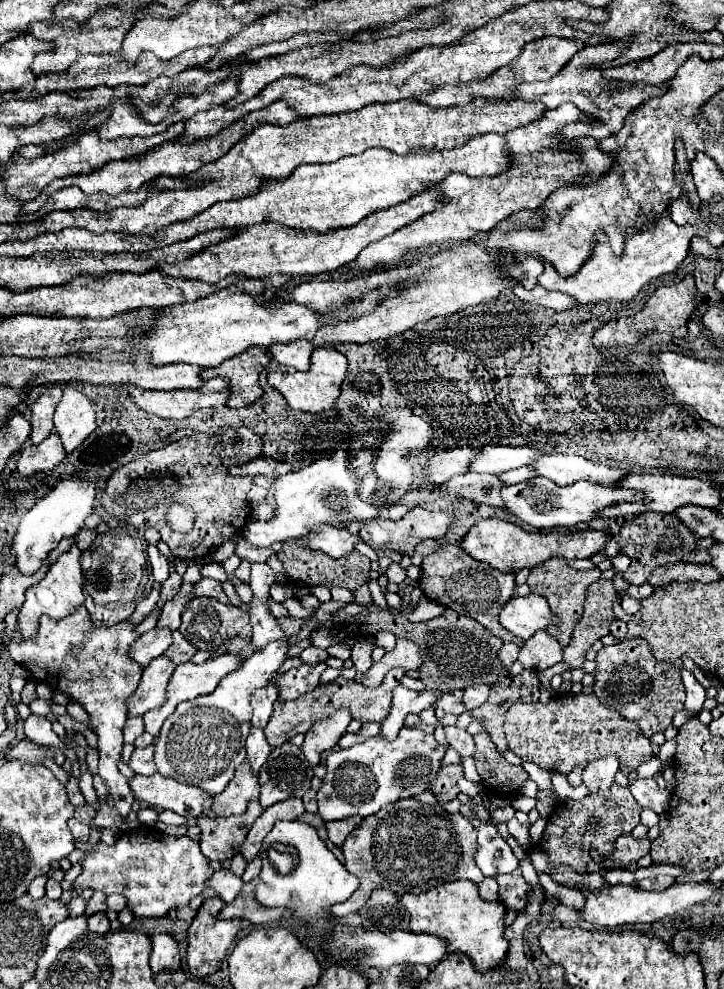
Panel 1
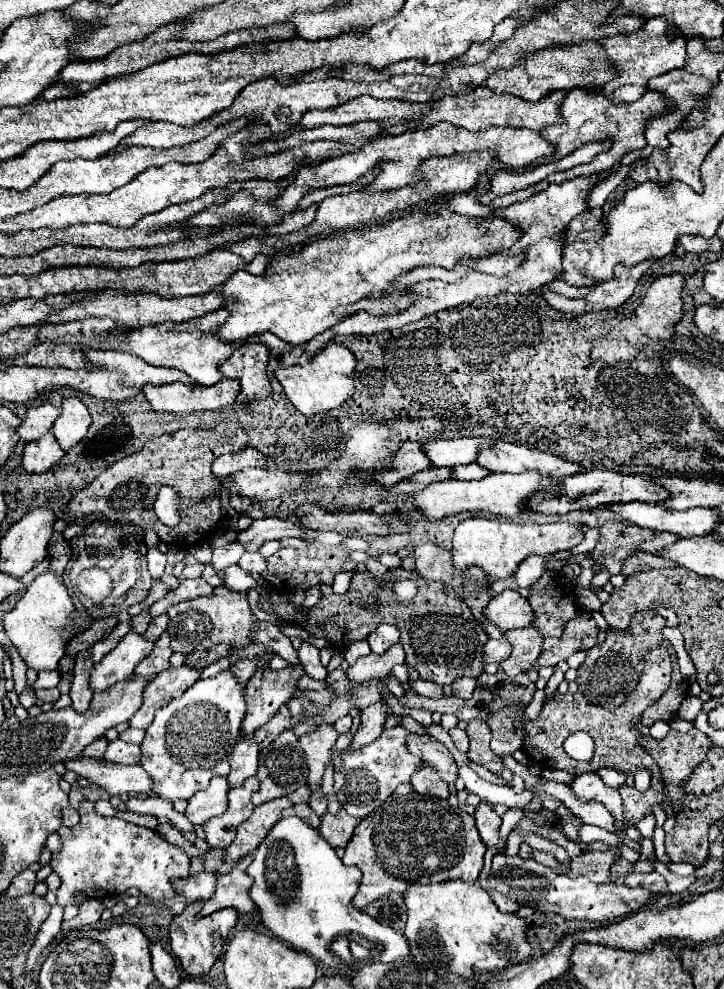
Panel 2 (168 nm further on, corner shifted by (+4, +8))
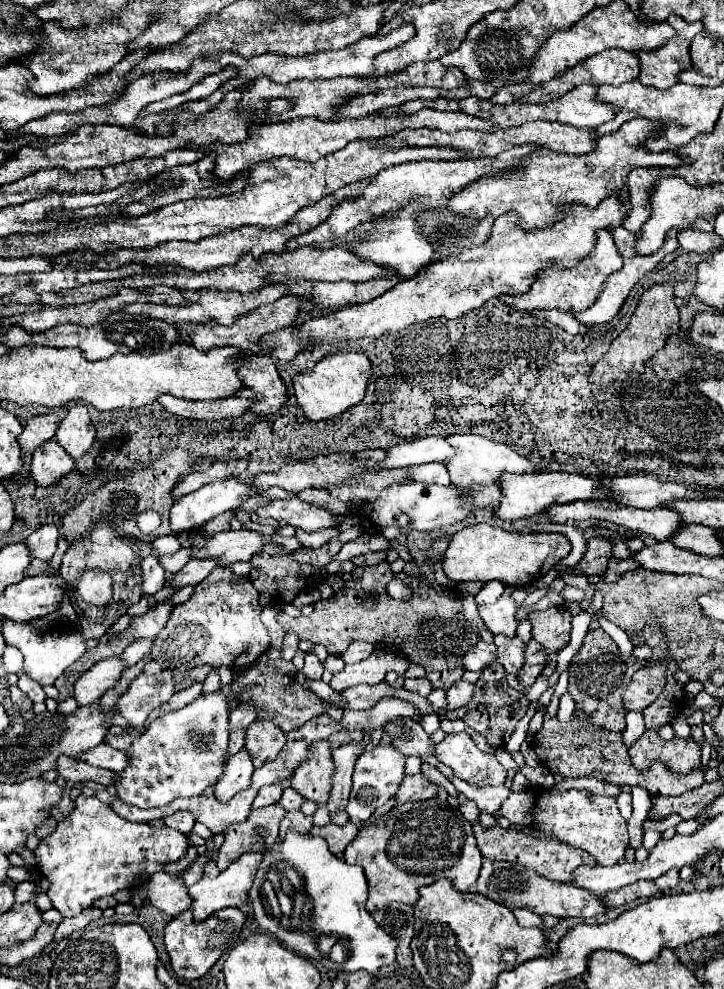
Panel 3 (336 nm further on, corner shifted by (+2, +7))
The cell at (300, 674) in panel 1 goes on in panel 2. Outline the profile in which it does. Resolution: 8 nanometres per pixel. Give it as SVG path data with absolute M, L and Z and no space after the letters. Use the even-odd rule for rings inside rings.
M300 664L284 670L256 670L246 686L248 712L242 722L242 734L254 734L256 728L272 720L278 708L294 696L298 680L304 674L306 672Z

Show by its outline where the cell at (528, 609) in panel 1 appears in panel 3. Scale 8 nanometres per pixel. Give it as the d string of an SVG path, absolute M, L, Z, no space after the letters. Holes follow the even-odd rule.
M502 595L492 605L480 605L478 613L492 635L506 635L514 637L516 633L516 601L510 595Z

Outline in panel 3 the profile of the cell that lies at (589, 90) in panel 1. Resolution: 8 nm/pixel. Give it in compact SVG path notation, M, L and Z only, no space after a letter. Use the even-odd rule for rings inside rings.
M670 15L668 23L676 29L676 37L672 37L662 49L652 53L638 53L642 73L640 81L644 85L656 87L656 89L670 89L680 81L680 73L692 69L690 59L690 41L694 35L702 31L702 21L686 23L678 15Z

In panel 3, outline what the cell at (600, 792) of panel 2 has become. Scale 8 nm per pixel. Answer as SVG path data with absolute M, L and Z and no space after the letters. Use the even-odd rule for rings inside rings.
M524 789L520 793L508 795L508 799L500 807L500 815L506 817L512 825L530 825L534 831L548 833L562 843L588 851L598 865L610 867L618 863L628 847L626 821L622 819L614 797L592 797L578 789L568 789L560 793L544 789L536 793L532 789Z

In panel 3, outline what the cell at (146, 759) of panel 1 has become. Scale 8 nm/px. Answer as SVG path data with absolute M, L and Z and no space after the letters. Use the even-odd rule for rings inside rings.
M102 743L94 749L90 749L90 753L82 753L82 757L78 757L90 765L96 765L96 767L102 767L102 769L110 769L110 771L124 771L124 767L128 765L128 759L126 759L126 753L124 751L118 751L118 749L112 749L110 745Z

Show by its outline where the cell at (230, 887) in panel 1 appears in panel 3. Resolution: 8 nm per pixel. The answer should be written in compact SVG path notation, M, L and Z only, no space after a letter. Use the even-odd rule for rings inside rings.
M164 871L154 873L154 877L146 883L146 901L170 917L176 917L192 905L182 877Z

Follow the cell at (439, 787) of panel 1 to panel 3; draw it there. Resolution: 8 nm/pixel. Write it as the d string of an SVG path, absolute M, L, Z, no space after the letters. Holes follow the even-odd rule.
M420 773L412 775L412 777L404 777L402 785L398 787L398 793L394 795L394 801L396 801L396 805L402 805L402 803L408 803L408 801L430 799L430 797L436 795L436 787L438 785L426 781Z

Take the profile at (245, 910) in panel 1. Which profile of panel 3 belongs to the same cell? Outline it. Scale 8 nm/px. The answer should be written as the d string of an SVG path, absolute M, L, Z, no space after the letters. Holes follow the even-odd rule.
M250 853L240 857L238 861L230 863L230 867L226 871L222 871L218 877L202 877L198 883L188 887L190 899L192 899L192 913L194 913L194 921L204 921L208 915L212 915L218 909L224 907L242 907L248 901L248 891L250 885L254 881L254 875L258 871L258 865L262 863L262 853Z

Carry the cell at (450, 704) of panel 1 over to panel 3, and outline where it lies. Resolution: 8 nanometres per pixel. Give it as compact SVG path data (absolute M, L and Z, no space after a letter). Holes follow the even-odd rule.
M426 677L422 679L404 679L404 689L410 689L412 693L420 693L422 697L428 697L432 693L432 685L430 681L426 681Z

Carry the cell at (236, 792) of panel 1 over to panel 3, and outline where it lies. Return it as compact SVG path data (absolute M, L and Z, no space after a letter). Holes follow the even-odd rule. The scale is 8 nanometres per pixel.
M178 811L178 813L174 813L174 815L166 815L164 819L164 825L166 827L172 827L172 829L178 829L180 833L184 833L184 835L188 835L190 831L192 831L192 827L194 827L194 815L190 813L190 811Z

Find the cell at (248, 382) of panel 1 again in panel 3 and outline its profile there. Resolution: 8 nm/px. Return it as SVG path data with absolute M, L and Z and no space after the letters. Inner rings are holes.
M254 355L240 369L240 377L246 387L262 393L262 399L252 405L252 411L258 415L276 413L280 407L288 403L288 393L282 377L276 371L270 355Z

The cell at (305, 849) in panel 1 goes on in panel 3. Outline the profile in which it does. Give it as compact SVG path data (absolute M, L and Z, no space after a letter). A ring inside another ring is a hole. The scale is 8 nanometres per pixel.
M296 831L286 833L284 841L276 843L274 851L264 857L250 889L252 911L258 925L294 953L324 961L326 955L318 947L318 935L340 935L338 939L346 941L346 957L354 955L354 963L344 963L344 971L378 971L382 965L390 965L396 959L396 941L370 917L364 907L366 899L368 883L360 865L348 865L332 855L326 839L300 835ZM266 885L280 889L280 893L290 899L280 899L278 891L272 891L276 899L270 901Z

